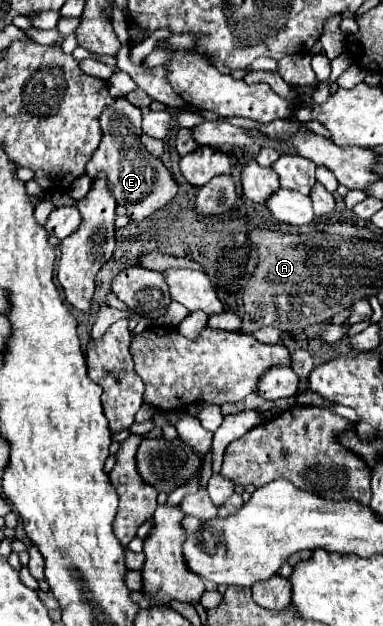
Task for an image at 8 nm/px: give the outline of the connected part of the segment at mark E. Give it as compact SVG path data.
M115 99L103 113L103 141L87 163L87 175L97 177L99 171L105 171L109 193L115 197L117 205L127 209L127 217L133 221L145 221L159 209L163 209L175 195L177 183L171 177L169 169L161 163L161 159L149 155L139 137L141 137L141 111L133 107L127 99Z

